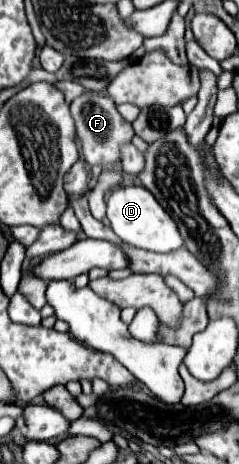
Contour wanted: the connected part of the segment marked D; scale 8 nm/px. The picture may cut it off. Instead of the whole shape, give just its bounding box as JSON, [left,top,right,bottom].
[107,186,183,252]

